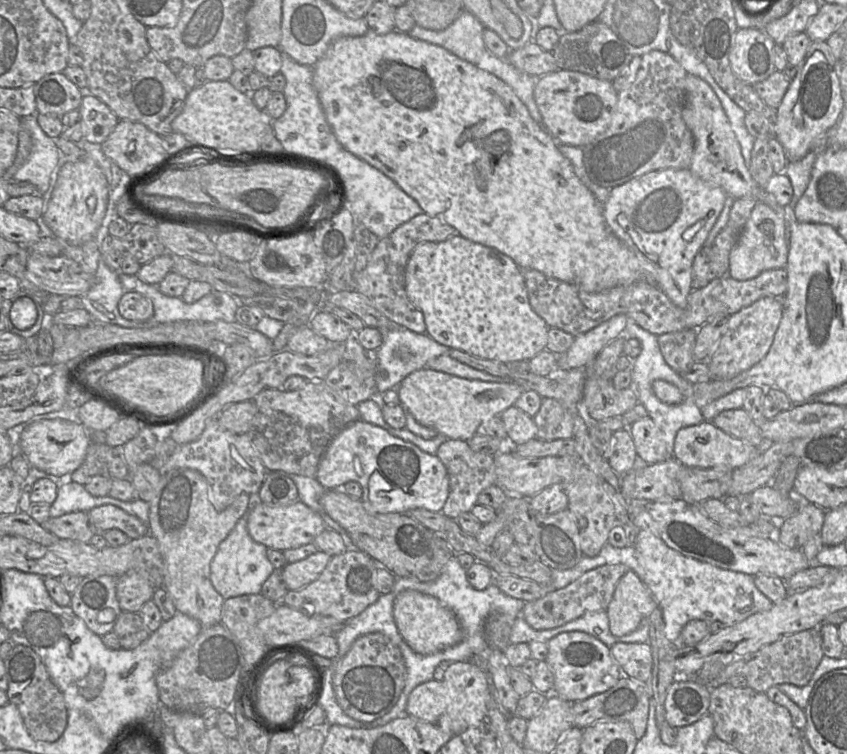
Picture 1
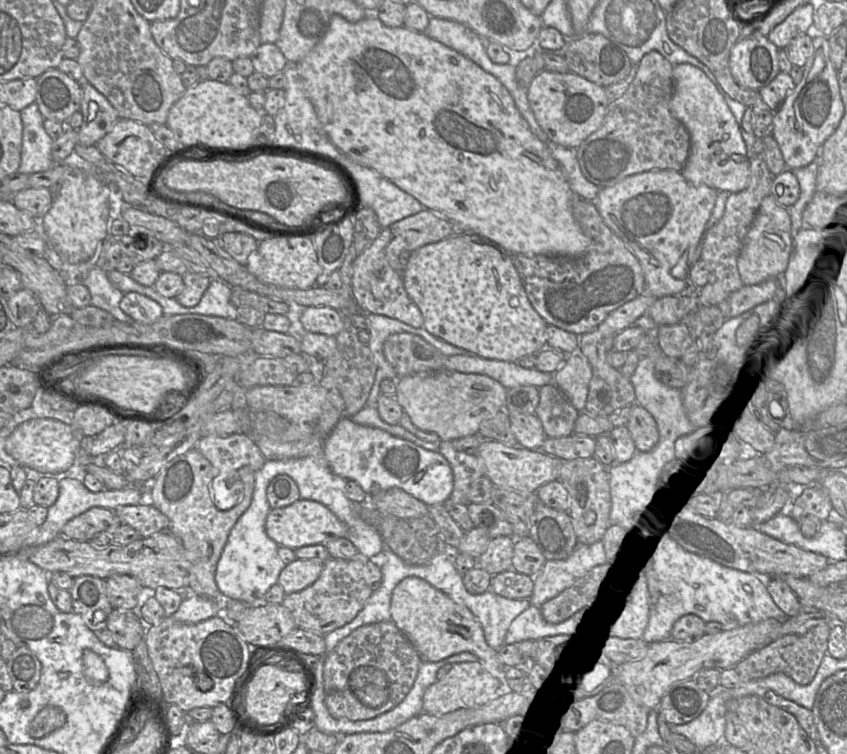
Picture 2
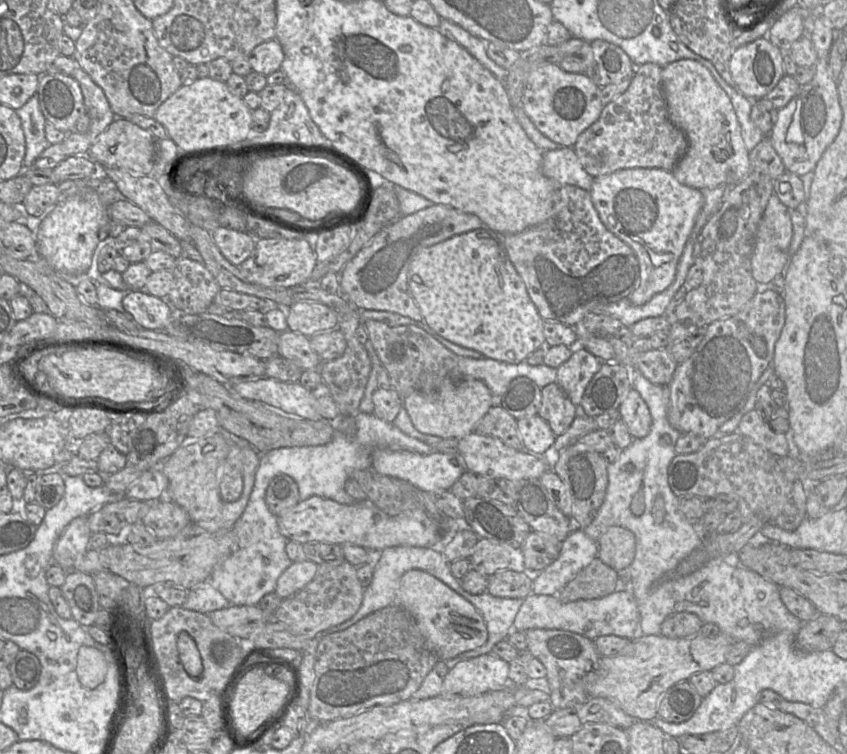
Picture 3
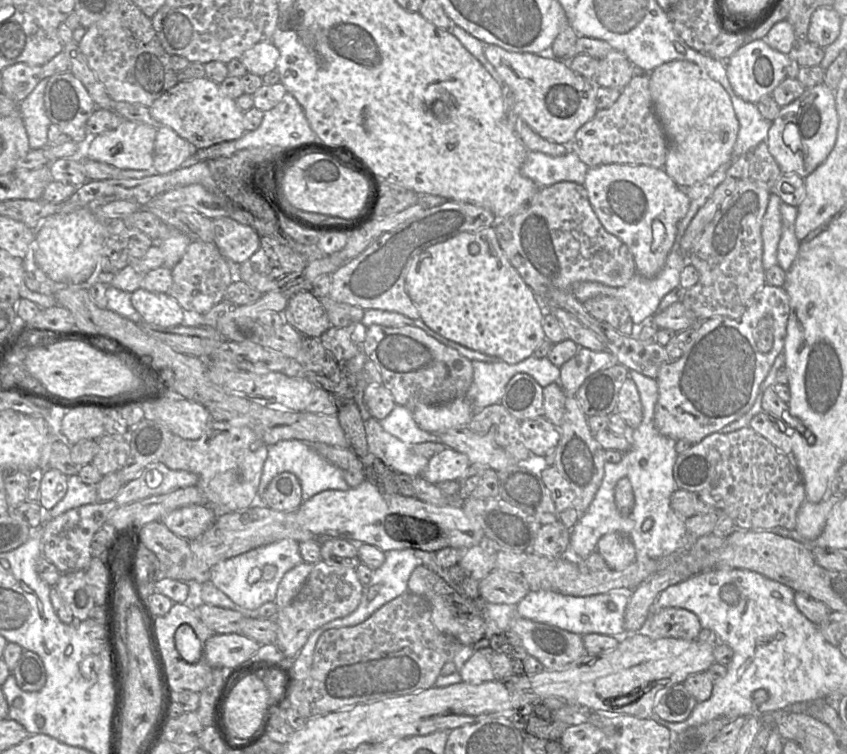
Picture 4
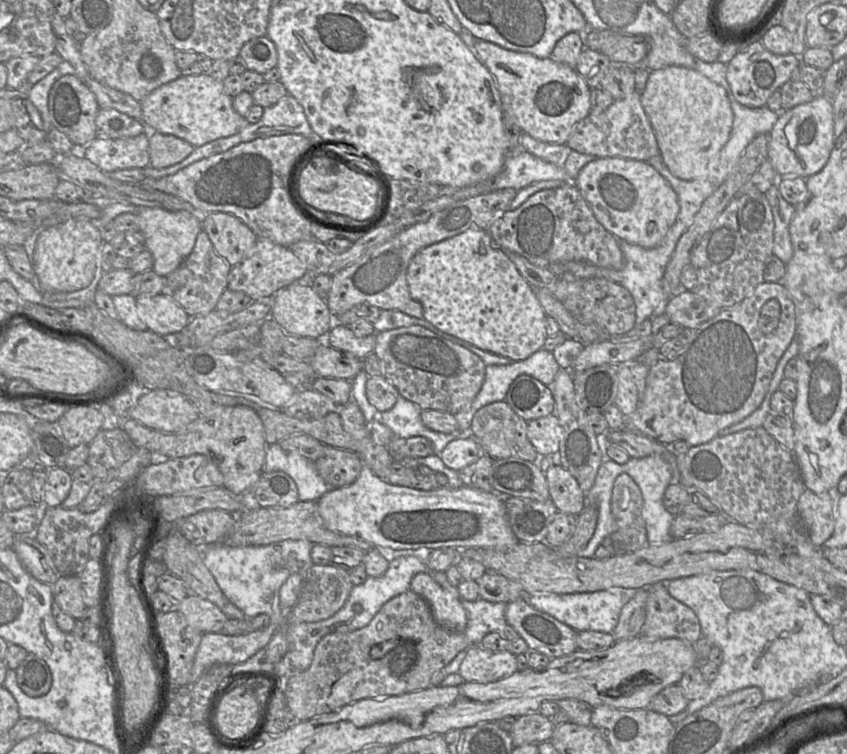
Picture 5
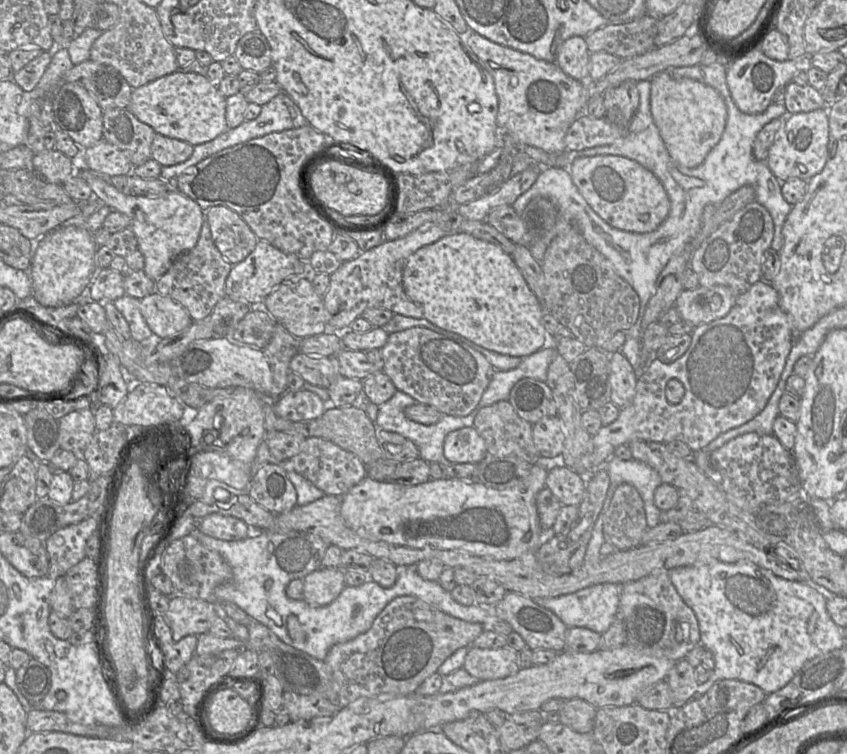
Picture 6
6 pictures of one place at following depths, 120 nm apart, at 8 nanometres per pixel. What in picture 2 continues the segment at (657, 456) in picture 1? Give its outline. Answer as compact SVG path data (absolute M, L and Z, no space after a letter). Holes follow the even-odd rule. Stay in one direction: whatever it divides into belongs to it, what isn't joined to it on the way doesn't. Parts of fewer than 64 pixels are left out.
M638 403L631 405L629 420L625 426L631 434L637 451L648 452L659 440L659 430L655 419Z

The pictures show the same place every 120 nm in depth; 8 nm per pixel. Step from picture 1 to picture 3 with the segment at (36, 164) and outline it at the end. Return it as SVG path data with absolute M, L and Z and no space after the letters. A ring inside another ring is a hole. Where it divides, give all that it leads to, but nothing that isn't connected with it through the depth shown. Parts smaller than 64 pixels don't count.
M37 94L16 110L25 136L24 169L32 168L35 160L50 145L45 136L45 119Z

